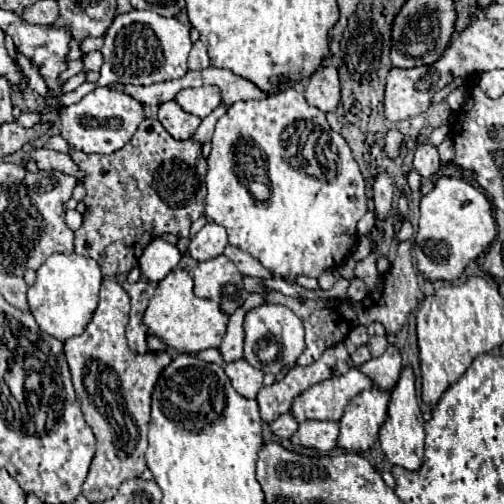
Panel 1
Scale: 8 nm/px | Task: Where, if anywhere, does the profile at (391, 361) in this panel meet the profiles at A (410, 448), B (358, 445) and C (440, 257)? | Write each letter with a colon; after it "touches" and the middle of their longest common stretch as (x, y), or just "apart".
A: touches (397, 380)
B: touches (381, 389)
C: apart

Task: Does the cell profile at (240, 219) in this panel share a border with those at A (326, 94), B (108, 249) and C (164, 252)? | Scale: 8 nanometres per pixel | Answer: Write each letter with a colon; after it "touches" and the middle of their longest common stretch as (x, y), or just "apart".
A: touches (310, 103)
B: touches (205, 199)
C: apart

